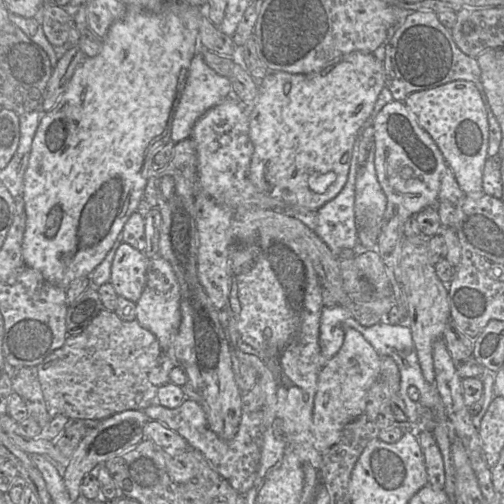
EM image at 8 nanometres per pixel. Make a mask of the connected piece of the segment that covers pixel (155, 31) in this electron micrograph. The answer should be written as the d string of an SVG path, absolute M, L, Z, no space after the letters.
M178 1L170 2L160 12L130 10L127 7L125 16L113 23L103 38L99 54L82 61L57 105L42 116L32 141L29 164L25 174L23 196L27 219L22 255L25 263L38 270L49 283L66 289L75 279L90 276L113 247L129 217L137 211L149 178L160 172L153 169L152 157L159 148L171 141L170 132L173 118L187 78L190 62L196 54L198 21L201 10L205 10L205 8L193 7Z

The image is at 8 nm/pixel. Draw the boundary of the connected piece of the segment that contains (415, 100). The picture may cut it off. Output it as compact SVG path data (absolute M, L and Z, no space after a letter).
M454 80L437 87L416 91L404 100L418 124L431 136L466 194L483 192L483 169L487 158L489 124L487 112L475 83Z

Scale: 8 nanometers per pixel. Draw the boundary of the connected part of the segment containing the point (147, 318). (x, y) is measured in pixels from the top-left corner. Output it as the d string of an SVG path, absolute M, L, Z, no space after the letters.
M163 258L149 260L146 286L136 302L136 320L155 335L164 350L169 350L181 323L180 297L180 286L170 263Z

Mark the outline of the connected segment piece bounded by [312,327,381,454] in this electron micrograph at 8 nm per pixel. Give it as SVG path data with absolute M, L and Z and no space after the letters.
M344 327L343 344L338 353L322 367L314 397L312 432L314 446L321 454L338 442L347 424L364 413L368 391L380 373L380 357L358 331Z

